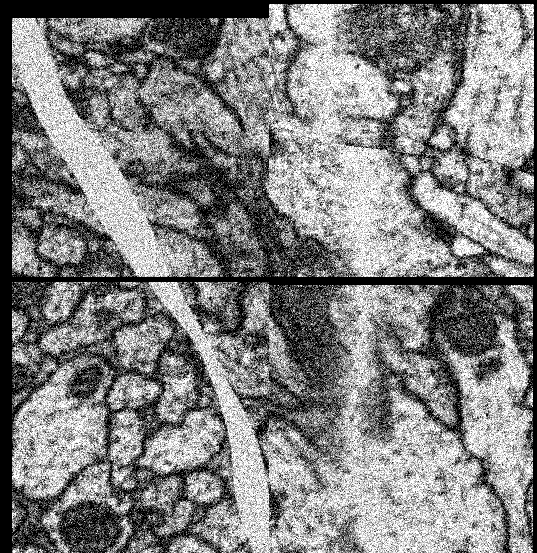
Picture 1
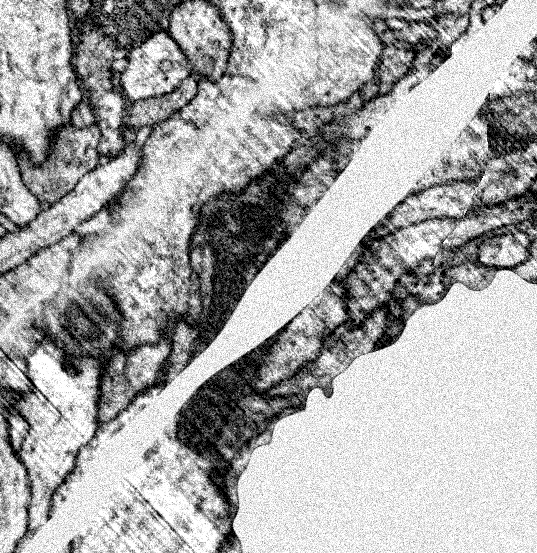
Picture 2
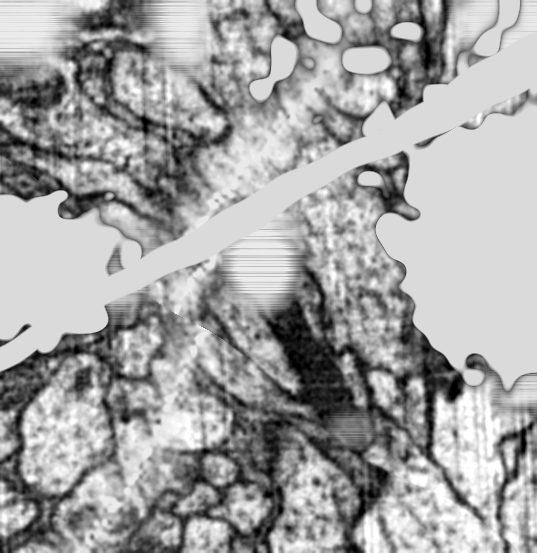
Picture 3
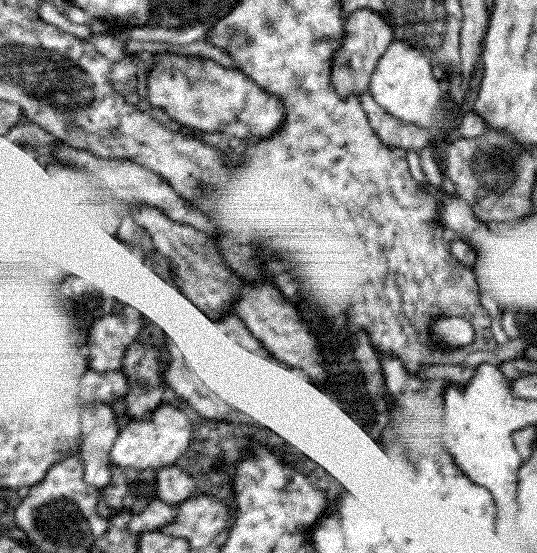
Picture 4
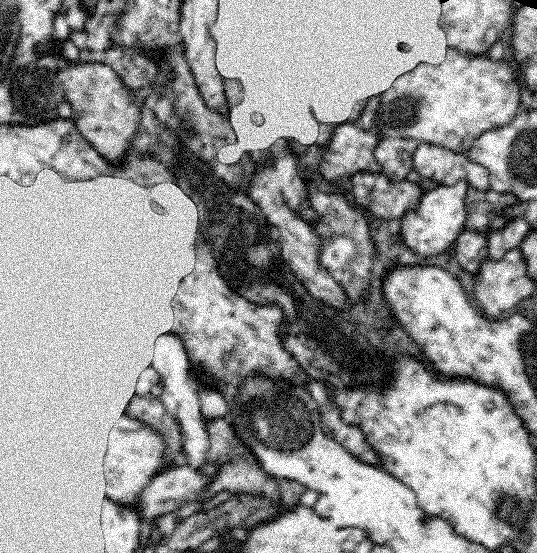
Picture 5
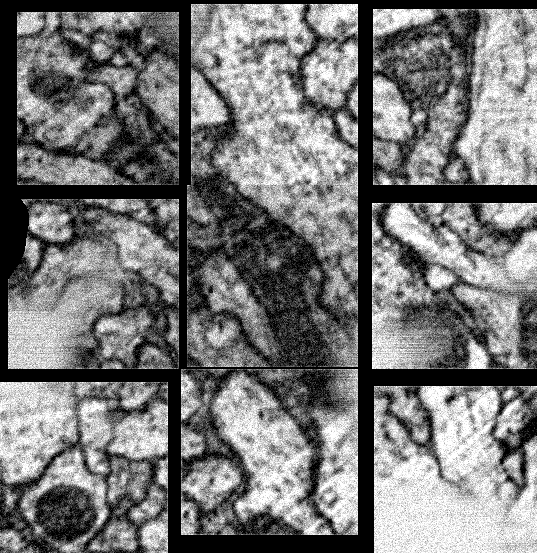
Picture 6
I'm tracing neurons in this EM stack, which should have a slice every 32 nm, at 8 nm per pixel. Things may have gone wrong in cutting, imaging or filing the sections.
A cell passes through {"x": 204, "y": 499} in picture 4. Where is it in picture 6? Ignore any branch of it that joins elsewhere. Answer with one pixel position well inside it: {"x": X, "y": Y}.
{"x": 211, "y": 479}

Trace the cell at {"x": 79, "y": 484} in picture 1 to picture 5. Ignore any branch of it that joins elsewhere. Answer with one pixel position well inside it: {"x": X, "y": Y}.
{"x": 531, "y": 156}

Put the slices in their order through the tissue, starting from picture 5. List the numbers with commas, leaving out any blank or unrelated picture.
5, 6, 1, 2, 3, 4

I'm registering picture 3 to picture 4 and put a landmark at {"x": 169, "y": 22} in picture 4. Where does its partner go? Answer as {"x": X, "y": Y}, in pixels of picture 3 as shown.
{"x": 133, "y": 22}

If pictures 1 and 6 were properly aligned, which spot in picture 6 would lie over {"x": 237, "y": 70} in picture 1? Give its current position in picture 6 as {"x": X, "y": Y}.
{"x": 233, "y": 58}

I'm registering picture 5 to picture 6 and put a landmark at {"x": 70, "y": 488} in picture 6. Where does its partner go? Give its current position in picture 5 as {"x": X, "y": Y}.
{"x": 507, "y": 158}

